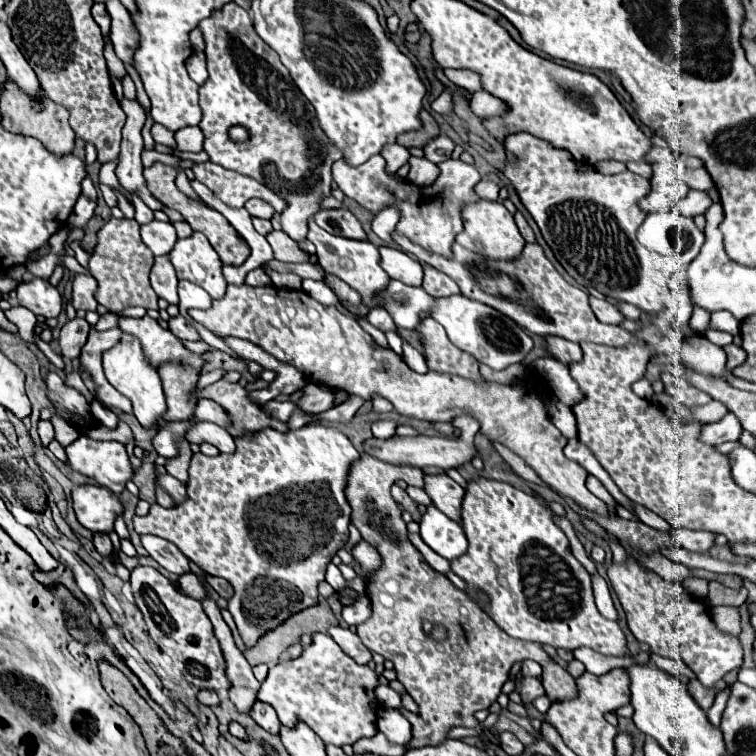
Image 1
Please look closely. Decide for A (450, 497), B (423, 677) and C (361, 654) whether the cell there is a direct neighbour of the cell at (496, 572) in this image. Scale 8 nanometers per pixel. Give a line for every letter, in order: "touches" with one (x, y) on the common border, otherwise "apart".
A: touches (461, 506)
B: touches (505, 631)
C: apart

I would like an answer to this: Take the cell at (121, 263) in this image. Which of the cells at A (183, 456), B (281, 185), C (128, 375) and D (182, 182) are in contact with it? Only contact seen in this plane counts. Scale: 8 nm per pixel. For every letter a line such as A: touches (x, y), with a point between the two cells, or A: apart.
A: apart
B: apart
C: apart
D: apart

